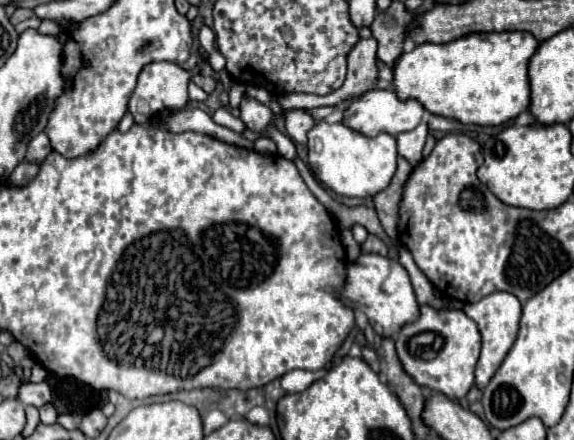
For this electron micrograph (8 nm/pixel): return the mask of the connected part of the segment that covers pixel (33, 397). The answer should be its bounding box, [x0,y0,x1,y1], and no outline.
[17,381,51,407]

